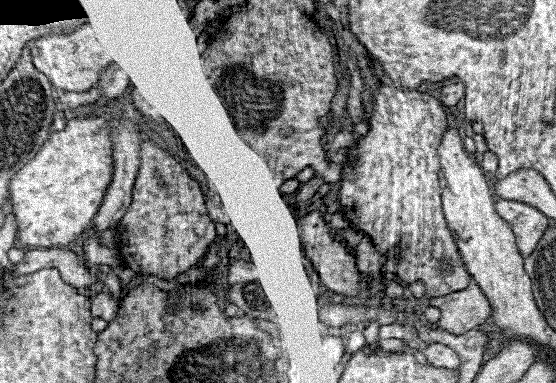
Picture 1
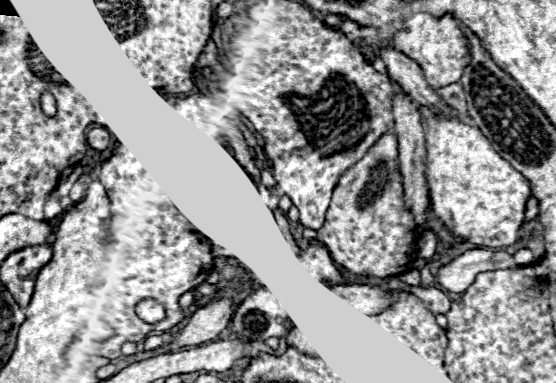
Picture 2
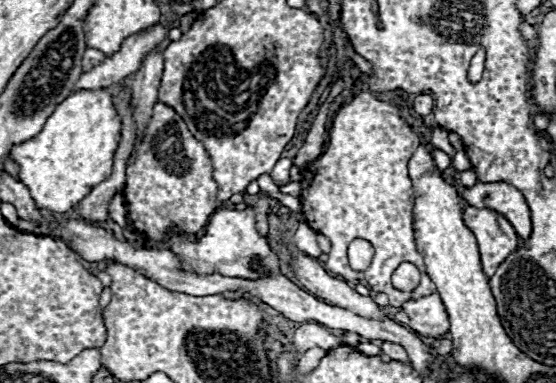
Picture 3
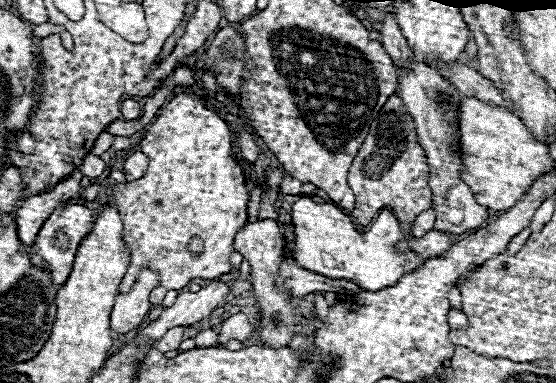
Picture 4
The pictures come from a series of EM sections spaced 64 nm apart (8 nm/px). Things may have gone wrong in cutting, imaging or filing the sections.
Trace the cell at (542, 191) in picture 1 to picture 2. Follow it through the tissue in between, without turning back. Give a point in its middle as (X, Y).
(10, 233)

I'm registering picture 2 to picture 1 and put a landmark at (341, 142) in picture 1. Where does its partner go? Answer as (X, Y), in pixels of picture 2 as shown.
(258, 167)

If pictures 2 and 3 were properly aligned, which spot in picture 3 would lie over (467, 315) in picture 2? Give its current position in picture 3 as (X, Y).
(78, 285)

